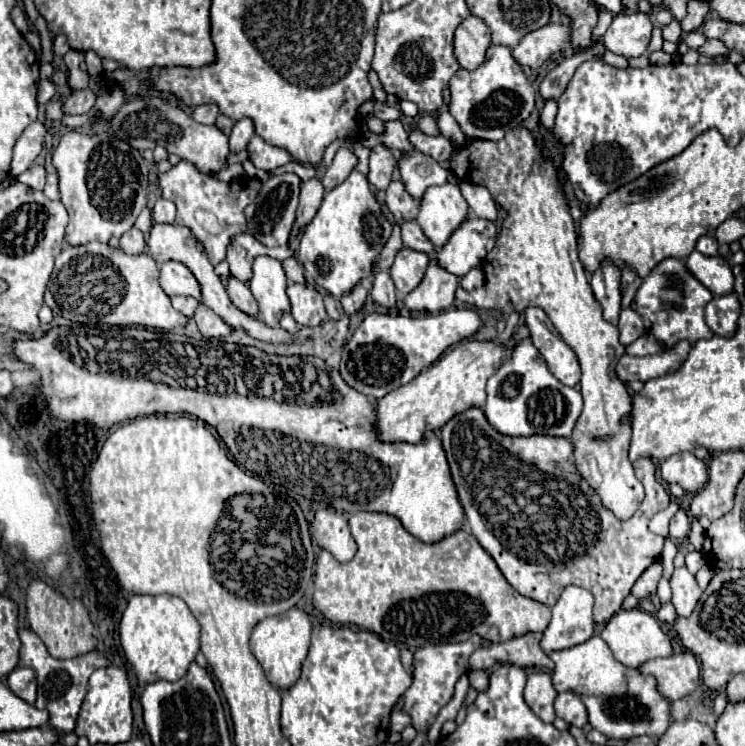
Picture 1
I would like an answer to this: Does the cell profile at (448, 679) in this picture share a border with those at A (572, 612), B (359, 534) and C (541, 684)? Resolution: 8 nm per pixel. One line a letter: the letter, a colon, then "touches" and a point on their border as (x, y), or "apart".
A: apart
B: touches (451, 642)
C: apart

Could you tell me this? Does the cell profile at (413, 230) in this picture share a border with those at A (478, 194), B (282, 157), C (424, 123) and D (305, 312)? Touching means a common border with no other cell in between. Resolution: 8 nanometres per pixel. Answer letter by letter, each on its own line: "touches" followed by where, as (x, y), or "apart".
A: apart
B: apart
C: apart
D: apart

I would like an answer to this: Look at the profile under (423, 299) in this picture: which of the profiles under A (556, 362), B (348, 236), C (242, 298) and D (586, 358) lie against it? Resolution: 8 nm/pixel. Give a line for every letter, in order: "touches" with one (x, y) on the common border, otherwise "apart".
A: apart
B: apart
C: apart
D: touches (454, 294)

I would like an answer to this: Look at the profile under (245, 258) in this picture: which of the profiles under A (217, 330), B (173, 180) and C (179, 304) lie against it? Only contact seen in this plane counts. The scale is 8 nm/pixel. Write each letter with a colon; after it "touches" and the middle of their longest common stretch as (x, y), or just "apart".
A: apart
B: touches (231, 241)
C: apart

